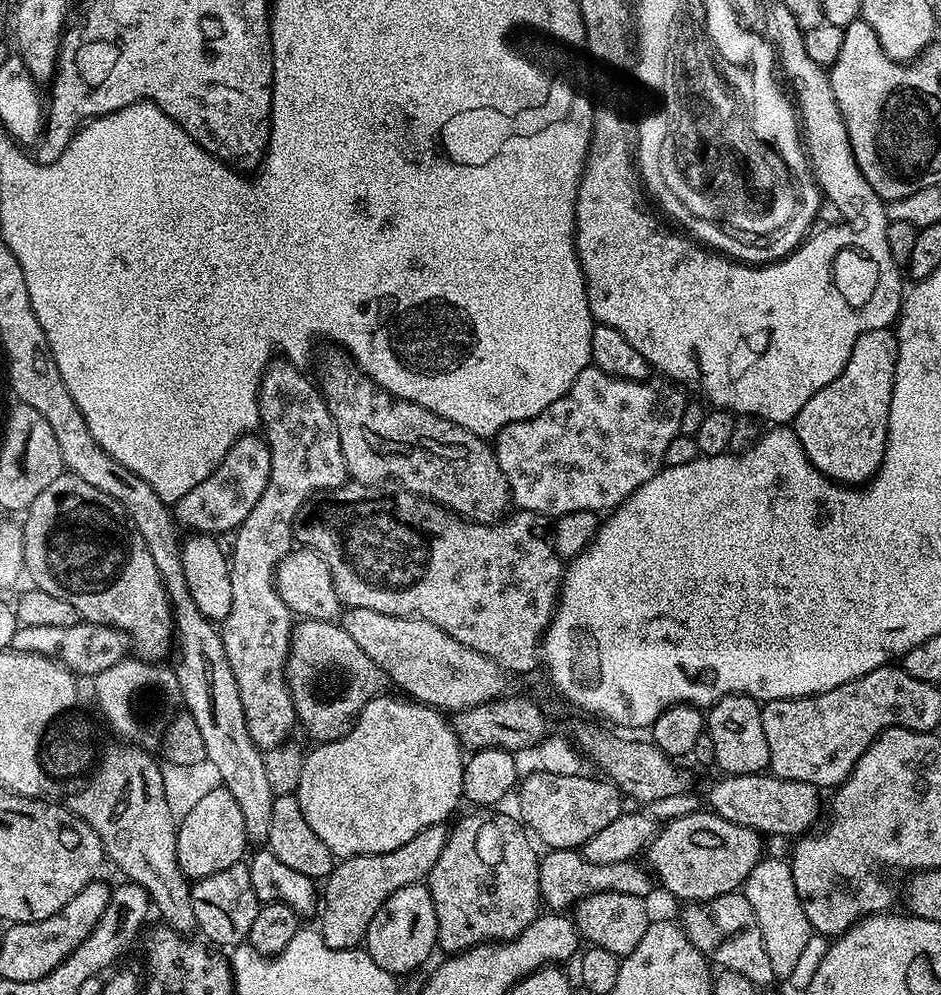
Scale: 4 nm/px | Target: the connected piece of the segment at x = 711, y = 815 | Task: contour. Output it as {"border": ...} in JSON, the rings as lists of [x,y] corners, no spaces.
{"border":[[[711,810],[703,811],[688,812],[685,816],[670,821],[665,828],[663,825],[646,849],[646,864],[655,883],[659,887],[661,884],[670,895],[677,896],[678,899],[684,900],[683,902],[707,902],[727,892],[737,891],[762,859],[761,833],[741,824],[732,824]]]}

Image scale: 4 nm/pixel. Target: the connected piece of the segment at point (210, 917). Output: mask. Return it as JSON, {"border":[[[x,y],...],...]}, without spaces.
{"border":[[[247,863],[226,866],[226,870],[218,870],[218,874],[195,881],[191,890],[196,927],[199,935],[205,936],[205,941],[213,940],[216,944],[227,946],[240,946],[247,941],[250,926],[254,926],[254,918],[258,918],[262,907],[260,899],[254,894]]]}

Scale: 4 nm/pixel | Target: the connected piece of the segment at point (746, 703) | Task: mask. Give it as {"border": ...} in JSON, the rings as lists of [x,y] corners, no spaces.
{"border":[[[723,696],[706,712],[706,735],[714,742],[715,767],[730,776],[754,776],[763,773],[770,762],[770,746],[766,746],[766,734],[762,730],[761,705],[749,696]]]}

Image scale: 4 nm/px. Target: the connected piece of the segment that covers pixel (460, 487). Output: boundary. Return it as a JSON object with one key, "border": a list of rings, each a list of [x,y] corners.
{"border":[[[328,346],[321,354],[314,380],[333,416],[334,426],[338,426],[342,458],[355,483],[376,486],[381,482],[395,482],[415,496],[424,496],[433,504],[455,512],[463,519],[473,520],[475,524],[497,523],[507,513],[504,511],[510,508],[510,497],[506,474],[502,474],[493,445],[485,437],[475,436],[414,402],[391,396],[357,368],[355,360],[339,347]]]}

